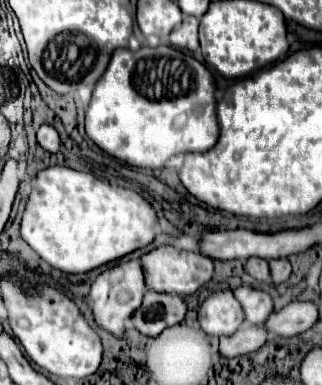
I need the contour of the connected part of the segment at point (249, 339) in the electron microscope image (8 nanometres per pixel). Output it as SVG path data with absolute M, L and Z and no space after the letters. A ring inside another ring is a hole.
M242 325L234 335L220 337L220 355L230 359L230 357L242 357L246 353L256 351L262 347L268 339L266 329L262 325Z

